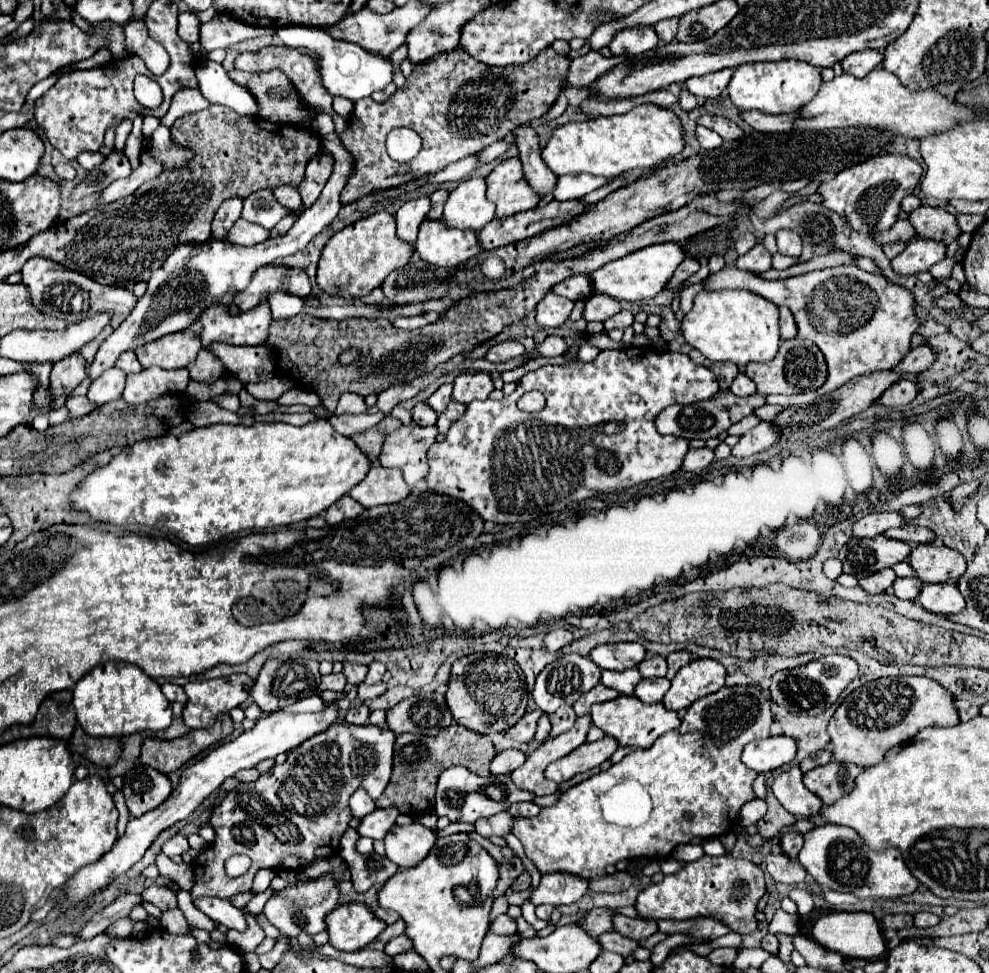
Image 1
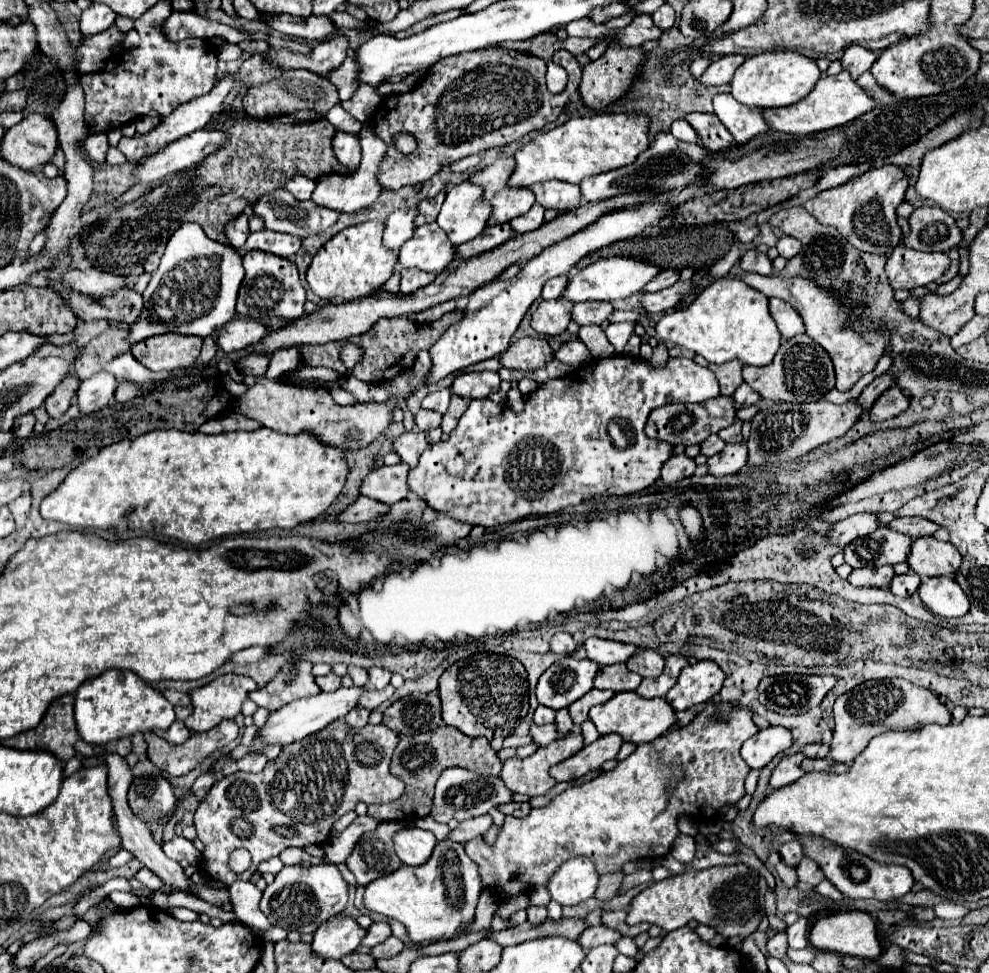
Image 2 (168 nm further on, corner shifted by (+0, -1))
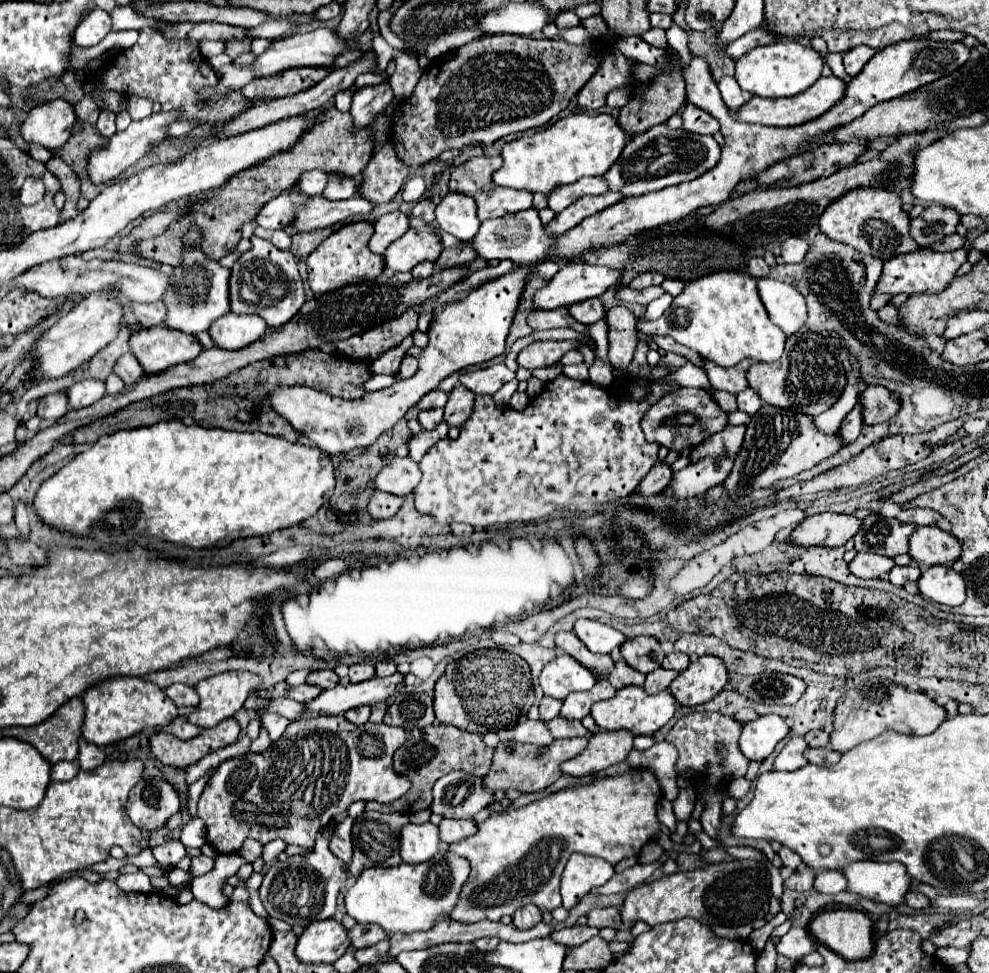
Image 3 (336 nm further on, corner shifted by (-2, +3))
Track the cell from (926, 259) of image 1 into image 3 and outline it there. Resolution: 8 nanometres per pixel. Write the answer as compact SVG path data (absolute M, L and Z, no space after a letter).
M916 250L912 254L896 256L892 260L884 262L884 270L880 276L880 282L874 288L874 294L938 294L940 290L946 290L950 282L956 278L958 268L966 262L966 250L954 250L954 252L932 252L932 250Z

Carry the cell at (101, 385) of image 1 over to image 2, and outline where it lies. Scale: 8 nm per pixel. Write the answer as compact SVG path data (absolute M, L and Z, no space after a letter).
M98 372L92 378L84 380L76 392L80 412L92 414L92 412L98 412L104 406L108 406L114 400L116 386L118 386L118 382L110 372Z

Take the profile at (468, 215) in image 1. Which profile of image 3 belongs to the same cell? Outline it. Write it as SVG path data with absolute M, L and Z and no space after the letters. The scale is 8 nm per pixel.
M448 192L436 206L436 222L458 240L470 242L480 228L474 198L460 192Z

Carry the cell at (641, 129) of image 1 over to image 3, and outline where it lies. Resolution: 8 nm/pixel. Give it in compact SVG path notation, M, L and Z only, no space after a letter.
M572 114L528 138L518 138L504 144L500 152L504 166L492 174L492 180L496 186L548 196L554 188L572 184L584 176L602 176L618 160L628 140L630 136L608 114Z

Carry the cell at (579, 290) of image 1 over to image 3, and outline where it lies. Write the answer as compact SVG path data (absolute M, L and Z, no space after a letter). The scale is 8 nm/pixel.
M540 262L538 266L536 266L536 276L540 276L540 278L544 278L546 282L556 274L560 270L560 266L558 264L554 264L554 262Z

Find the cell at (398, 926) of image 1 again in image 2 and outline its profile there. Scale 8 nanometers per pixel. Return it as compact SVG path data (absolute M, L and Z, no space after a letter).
M374 922L374 924L368 928L368 934L366 934L366 938L362 940L362 946L372 948L372 946L388 940L390 936L392 936L392 930L390 930L390 924L388 924L388 922Z

